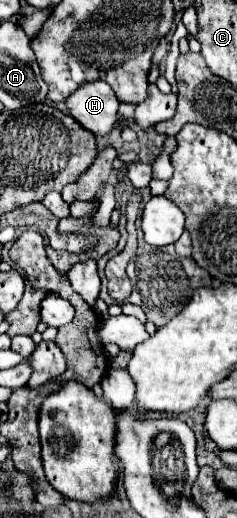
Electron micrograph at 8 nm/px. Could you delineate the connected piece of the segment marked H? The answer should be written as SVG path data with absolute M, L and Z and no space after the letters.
M104 81L86 83L66 99L70 115L94 135L108 135L118 123L120 101Z

